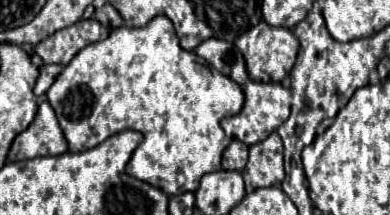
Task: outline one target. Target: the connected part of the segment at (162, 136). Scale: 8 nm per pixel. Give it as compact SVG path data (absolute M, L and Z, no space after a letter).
M155 16L143 28L119 26L105 40L79 50L59 78L55 78L51 90L47 90L47 100L59 118L71 152L95 148L97 140L107 140L119 130L139 130L143 142L131 156L129 174L151 186L159 186L165 194L183 194L185 190L195 192L203 174L221 170L221 154L231 140L219 122L225 116L235 116L243 108L243 88L195 52L183 50L173 22L167 16Z

